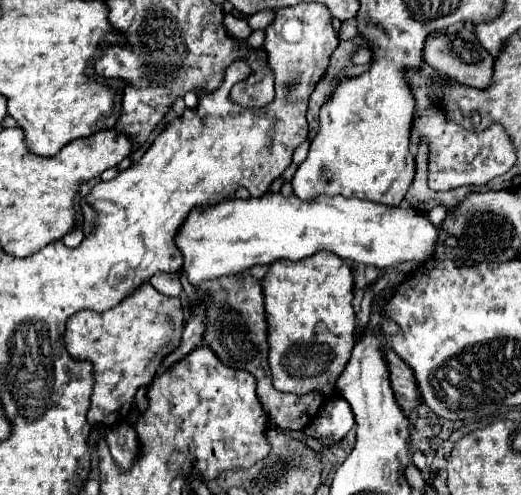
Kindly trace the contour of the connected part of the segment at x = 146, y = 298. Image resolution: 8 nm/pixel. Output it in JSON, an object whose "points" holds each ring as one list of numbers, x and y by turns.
{"points":[[143,283,133,295,109,311,79,311,69,317,65,349,75,361,91,361,93,365,93,393,87,413,87,421,93,427,111,427,127,419,137,389,149,385,157,375,157,367,147,365,171,343,175,331,183,333,183,319,181,301,161,295,151,283]]}

